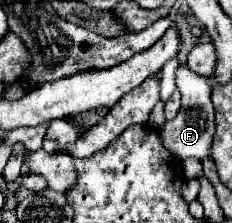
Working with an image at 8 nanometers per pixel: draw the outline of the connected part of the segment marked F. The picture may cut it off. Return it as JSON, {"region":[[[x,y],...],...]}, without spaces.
{"region":[[[180,67],[176,71],[176,87],[182,93],[182,109],[178,113],[178,117],[166,121],[160,127],[160,137],[162,143],[166,145],[166,149],[178,157],[178,159],[188,159],[188,157],[196,157],[196,159],[206,159],[210,155],[210,147],[214,141],[214,133],[216,133],[216,121],[214,121],[214,107],[210,101],[210,81],[202,75],[192,73],[188,67]]]}

